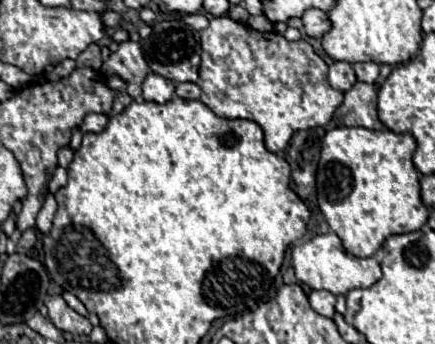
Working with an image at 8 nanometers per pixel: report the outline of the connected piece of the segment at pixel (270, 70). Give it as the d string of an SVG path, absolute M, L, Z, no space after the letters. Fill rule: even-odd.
M213 17L209 27L201 31L201 67L199 81L201 101L219 117L227 119L249 119L255 121L265 133L265 145L271 153L285 151L295 131L323 127L331 121L335 109L343 101L343 93L335 91L327 81L327 63L313 51L313 47L299 39L287 41L275 31L255 31L245 23L233 21L231 17Z

